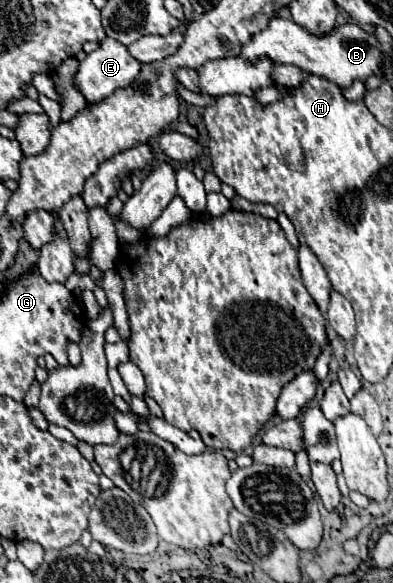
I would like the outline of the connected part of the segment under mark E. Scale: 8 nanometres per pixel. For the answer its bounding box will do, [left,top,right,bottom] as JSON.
[76,38,142,102]

